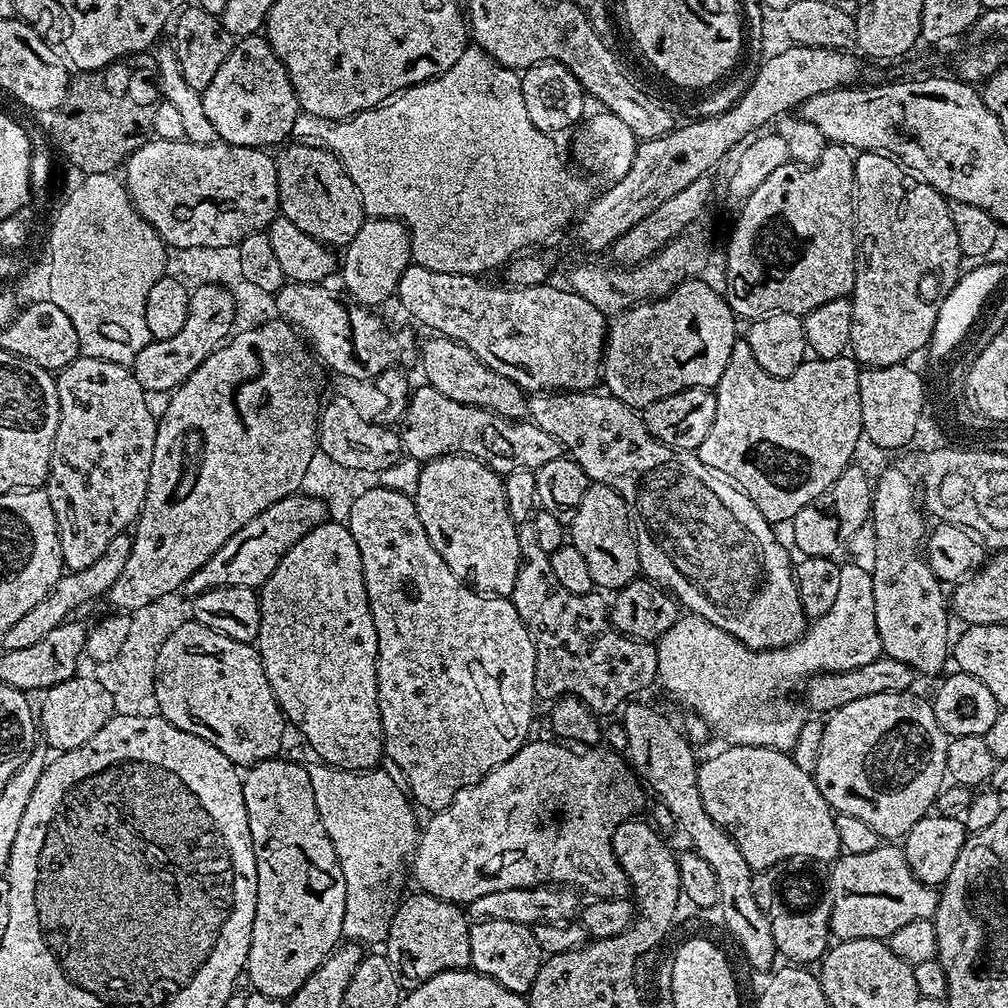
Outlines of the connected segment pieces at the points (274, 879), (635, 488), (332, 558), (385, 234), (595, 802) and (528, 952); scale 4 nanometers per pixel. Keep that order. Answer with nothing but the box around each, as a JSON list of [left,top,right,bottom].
[[242,759,346,1002],[530,390,806,652],[254,522,384,772],[340,217,411,306],[410,739,644,904],[469,920,542,994]]

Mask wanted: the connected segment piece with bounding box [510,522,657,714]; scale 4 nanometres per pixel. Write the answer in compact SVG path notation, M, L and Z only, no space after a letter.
M524 522L516 529L516 537L518 538L518 546L520 547L520 561L518 562L518 568L516 570L516 577L514 578L514 590L511 594L511 602L518 610L520 617L524 619L524 624L528 628L530 638L534 642L534 654L536 655L536 661L534 662L534 686L532 687L533 693L537 697L540 696L547 702L555 701L557 698L563 698L565 696L575 696L576 699L581 700L587 708L591 708L593 713L601 714L600 712L612 712L615 713L617 709L621 707L635 692L640 692L643 688L648 688L657 679L656 674L656 650L655 647L647 640L638 640L631 636L626 636L624 633L619 632L617 628L612 627L612 621L610 619L610 608L603 600L599 591L593 590L587 592L585 596L582 594L574 594L570 590L566 590L566 586L562 586L562 582L558 582L554 578L554 572L550 570L550 564L548 562L548 553L542 550L542 546L538 546L538 538L536 537L536 531L534 530L530 522Z

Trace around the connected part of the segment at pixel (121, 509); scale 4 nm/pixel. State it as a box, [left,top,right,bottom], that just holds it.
[46,355,142,572]

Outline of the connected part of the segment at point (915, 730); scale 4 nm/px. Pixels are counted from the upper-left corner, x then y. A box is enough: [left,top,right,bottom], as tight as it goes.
[814,691,948,838]

